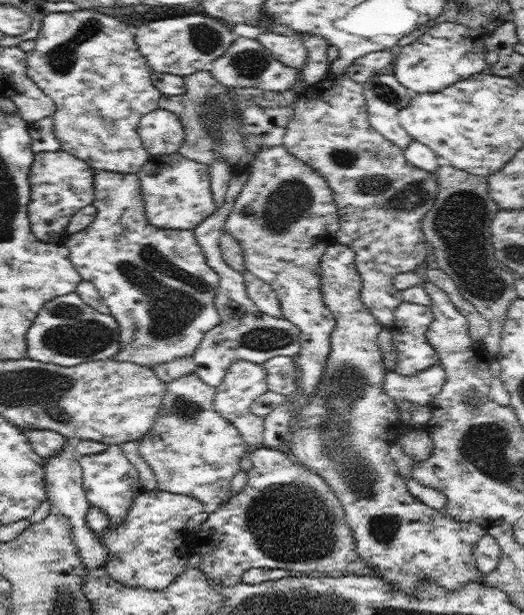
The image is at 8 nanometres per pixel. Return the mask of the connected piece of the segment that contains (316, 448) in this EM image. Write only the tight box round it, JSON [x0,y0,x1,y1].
[291,243,486,594]

